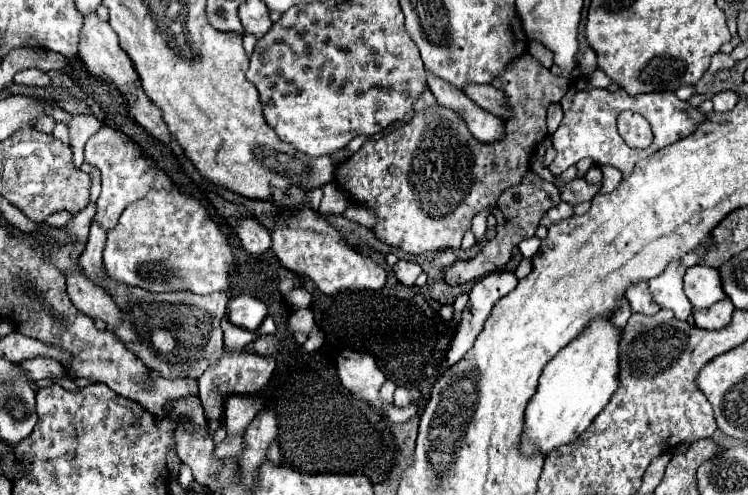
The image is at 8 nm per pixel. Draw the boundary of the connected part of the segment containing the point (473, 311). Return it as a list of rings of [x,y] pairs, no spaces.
[[[496,271],[476,281],[476,285],[470,291],[470,299],[466,309],[462,311],[462,321],[456,331],[456,337],[452,341],[452,347],[446,357],[446,365],[442,369],[454,365],[464,357],[464,353],[474,345],[478,333],[484,327],[484,321],[488,319],[494,303],[508,295],[518,285],[518,279],[510,271]]]

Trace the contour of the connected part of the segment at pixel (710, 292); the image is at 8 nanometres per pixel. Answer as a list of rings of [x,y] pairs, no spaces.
[[[694,265],[684,275],[684,293],[694,309],[708,309],[716,301],[726,299],[718,269]]]

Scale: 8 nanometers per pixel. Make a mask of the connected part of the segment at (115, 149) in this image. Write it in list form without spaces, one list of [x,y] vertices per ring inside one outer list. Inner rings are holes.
[[[104,125],[98,133],[94,133],[88,139],[84,147],[84,161],[102,171],[102,193],[96,201],[94,221],[104,231],[114,229],[114,225],[118,223],[118,217],[122,215],[122,209],[126,209],[126,205],[130,205],[132,201],[138,201],[150,191],[152,179],[154,179],[154,167],[140,151],[134,149],[130,141],[124,141],[122,135],[108,125]]]

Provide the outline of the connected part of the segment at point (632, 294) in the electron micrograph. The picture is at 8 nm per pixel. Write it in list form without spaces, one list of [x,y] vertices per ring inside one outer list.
[[[638,281],[632,283],[626,289],[626,299],[630,301],[632,313],[642,313],[642,315],[654,315],[660,311],[660,307],[654,303],[654,299],[650,297],[648,291],[648,281]]]

